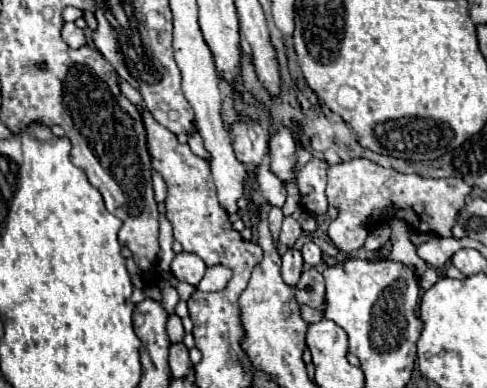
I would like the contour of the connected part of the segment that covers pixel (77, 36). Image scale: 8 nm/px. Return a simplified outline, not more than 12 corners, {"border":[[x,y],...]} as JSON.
{"border":[[73,22],[63,26],[69,48],[87,46],[87,38]]}

